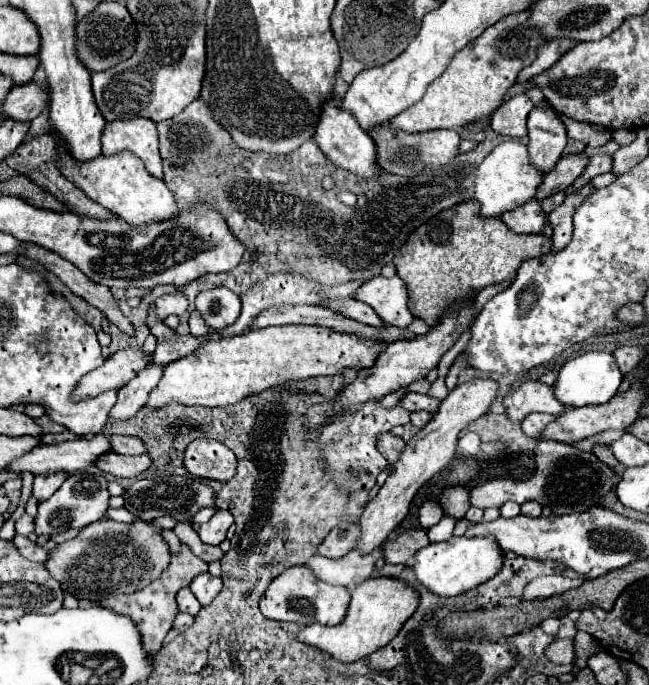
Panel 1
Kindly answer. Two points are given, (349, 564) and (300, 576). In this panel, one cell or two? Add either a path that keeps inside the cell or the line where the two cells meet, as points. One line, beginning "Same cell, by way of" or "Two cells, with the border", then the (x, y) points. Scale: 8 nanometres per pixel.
Two cells, with the border (304, 565), (319, 580), (322, 580), (323, 582), (351, 588)

